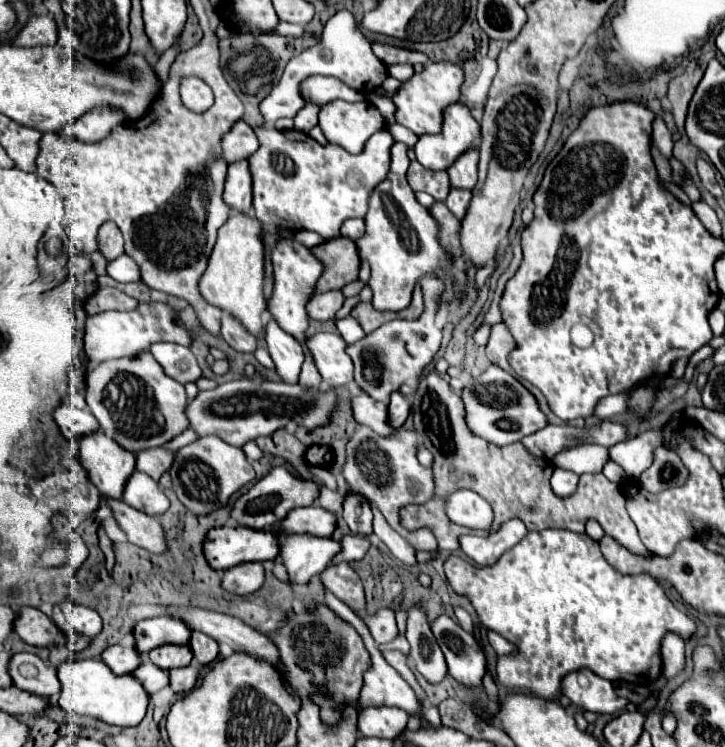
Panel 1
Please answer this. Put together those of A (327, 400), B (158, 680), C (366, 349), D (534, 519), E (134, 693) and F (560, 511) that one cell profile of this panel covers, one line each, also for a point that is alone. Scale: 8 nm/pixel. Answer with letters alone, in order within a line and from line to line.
A
B
C
D F
E

